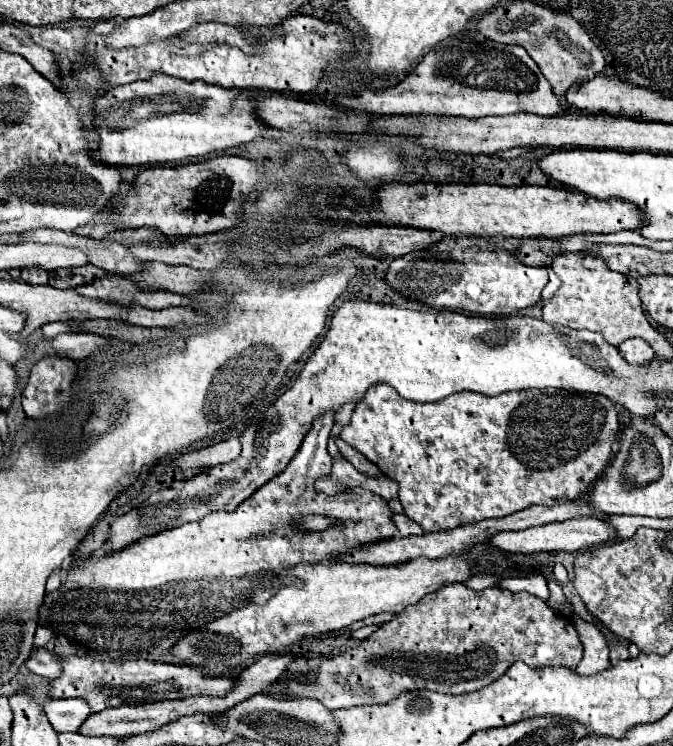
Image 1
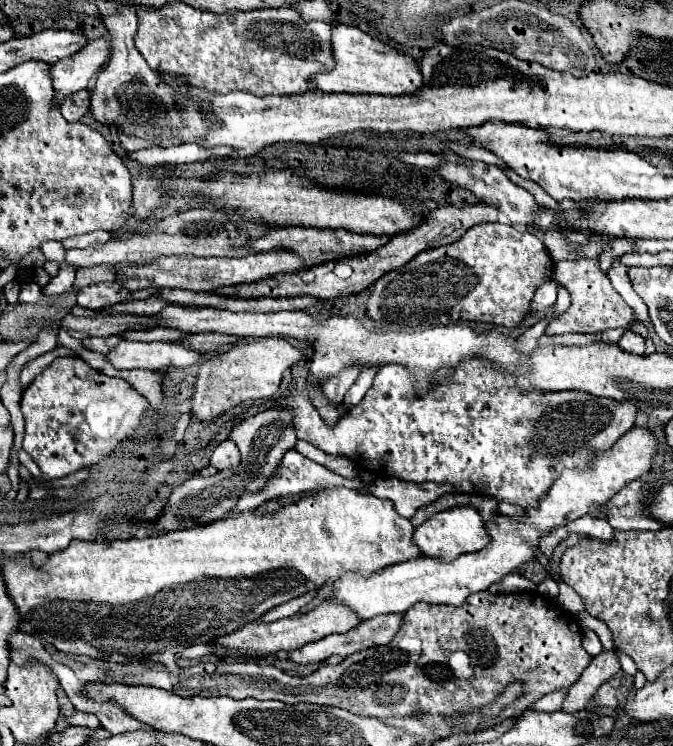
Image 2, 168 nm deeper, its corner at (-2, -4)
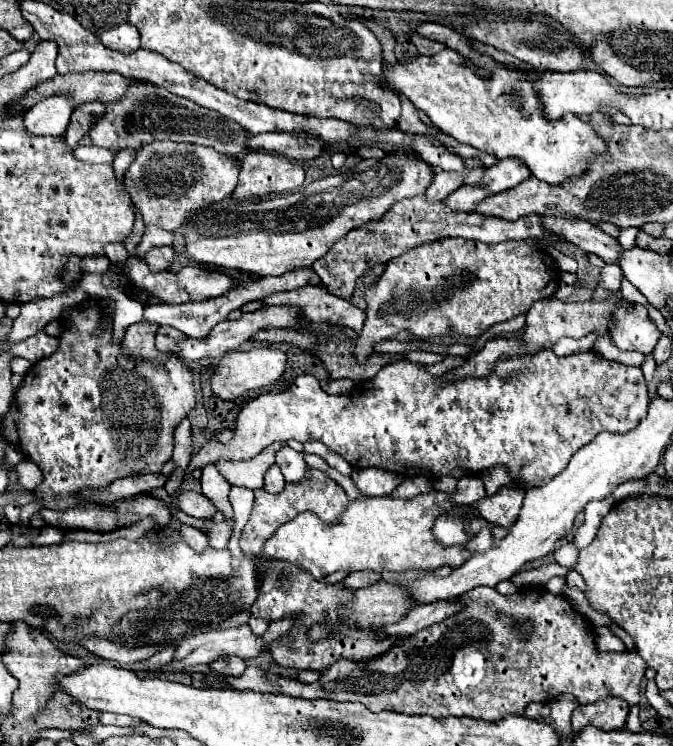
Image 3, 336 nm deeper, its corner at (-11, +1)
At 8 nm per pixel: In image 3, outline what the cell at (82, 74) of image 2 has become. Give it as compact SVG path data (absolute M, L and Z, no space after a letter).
M51 96L23 116L23 126L35 136L61 136L67 128L73 108L65 96Z

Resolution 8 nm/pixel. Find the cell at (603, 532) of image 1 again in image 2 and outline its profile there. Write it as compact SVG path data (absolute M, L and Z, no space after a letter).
M454 507L454 509L448 509L448 511L436 513L426 523L416 527L412 539L424 555L440 557L444 561L456 559L462 553L480 551L490 543L490 535L486 531L486 525L480 521L480 515L474 507Z

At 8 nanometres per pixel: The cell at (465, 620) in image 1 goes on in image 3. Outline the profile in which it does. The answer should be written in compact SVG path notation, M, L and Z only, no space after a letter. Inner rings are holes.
M475 588L461 596L463 610L439 624L419 630L413 636L403 638L387 654L369 662L339 660L335 662L315 684L301 684L297 680L281 678L263 672L257 666L247 666L239 678L229 678L229 686L235 690L273 692L295 698L327 698L337 702L361 702L373 712L393 710L403 714L429 714L433 718L447 716L471 716L487 722L495 722L505 714L523 714L531 702L553 700L561 694L571 694L579 704L591 704L607 696L625 698L629 704L639 704L639 684L649 668L637 652L599 652L591 624L585 616L573 610L565 596L555 596L545 588L521 588L511 596L499 594L495 588ZM517 622L533 622L533 634L525 642L515 634Z

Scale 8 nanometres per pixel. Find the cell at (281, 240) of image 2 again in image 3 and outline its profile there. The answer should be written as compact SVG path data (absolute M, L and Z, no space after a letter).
M419 194L393 204L393 208L381 220L369 222L365 228L351 230L345 238L337 240L323 258L313 262L313 270L319 274L323 286L327 286L330 293L349 300L357 278L361 278L375 264L387 264L415 246L443 240L443 238L473 238L481 242L551 238L555 242L565 242L565 238L559 238L559 234L551 234L549 230L543 230L543 220L537 214L523 216L513 222L495 216L483 216L479 212L457 214L447 210L445 202L429 202L425 194Z

